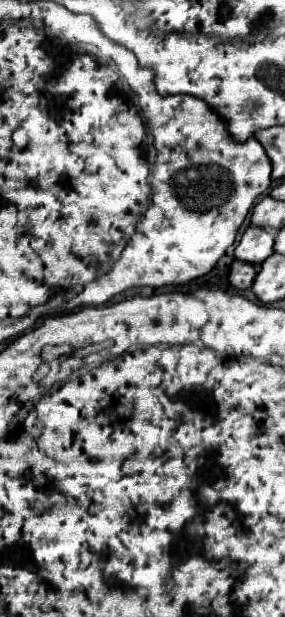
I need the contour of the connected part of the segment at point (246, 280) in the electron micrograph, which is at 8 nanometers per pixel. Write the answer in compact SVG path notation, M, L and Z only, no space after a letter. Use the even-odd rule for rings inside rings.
M235 260L231 264L231 272L229 272L229 282L239 288L239 290L245 290L245 288L251 288L253 286L253 280L257 276L257 270L255 266L251 266L249 262L243 262L243 260Z

